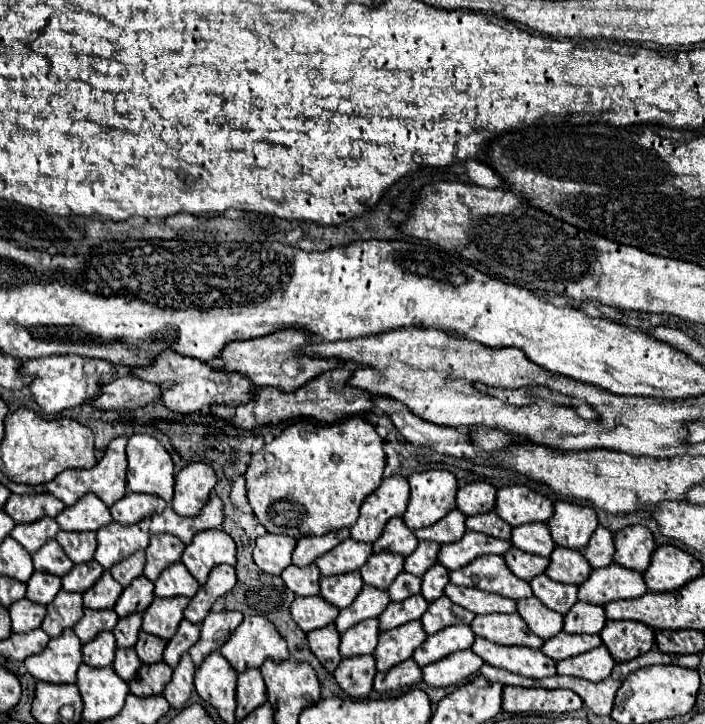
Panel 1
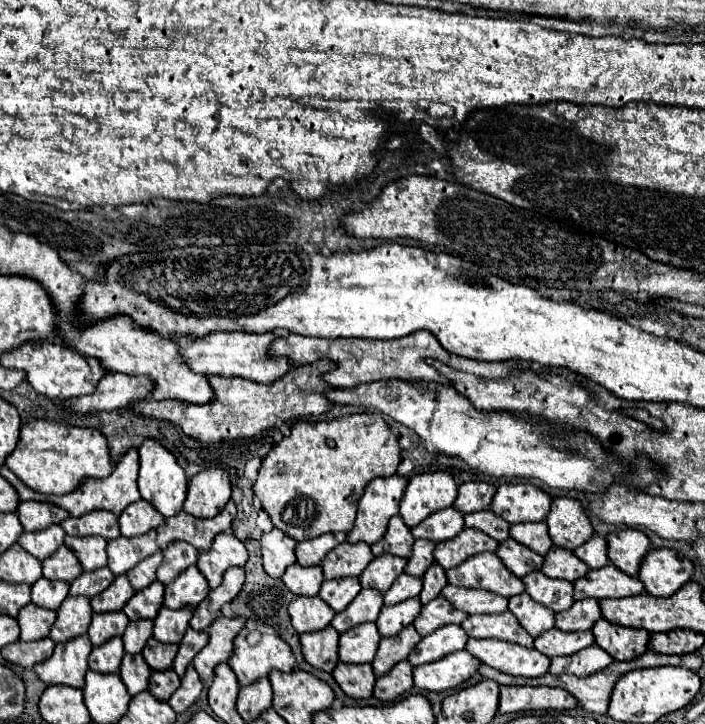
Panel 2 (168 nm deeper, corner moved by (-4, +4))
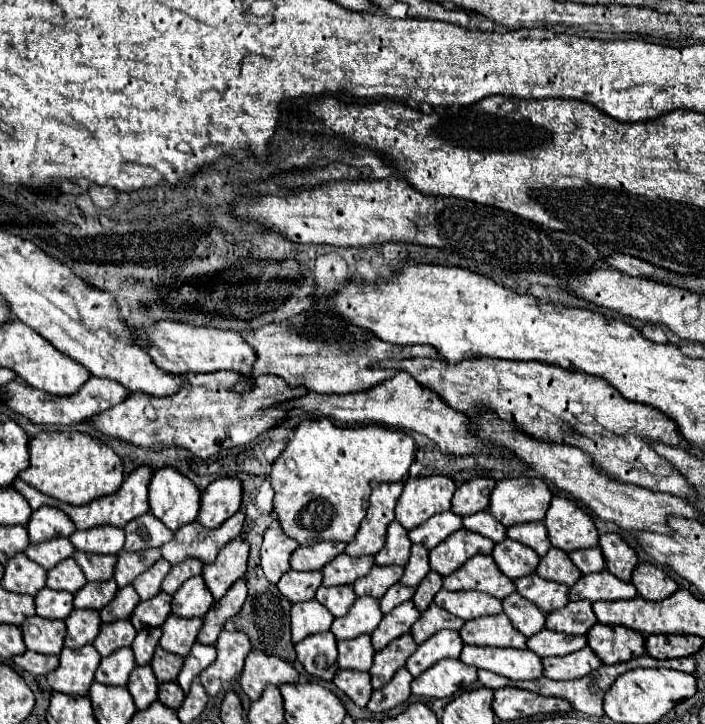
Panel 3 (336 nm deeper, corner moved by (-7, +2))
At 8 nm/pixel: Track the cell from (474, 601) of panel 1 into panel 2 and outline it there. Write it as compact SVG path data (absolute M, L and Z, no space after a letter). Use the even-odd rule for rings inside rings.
M447 584L441 590L441 596L449 600L457 610L467 614L499 614L507 610L507 598L491 594L487 590L469 590Z

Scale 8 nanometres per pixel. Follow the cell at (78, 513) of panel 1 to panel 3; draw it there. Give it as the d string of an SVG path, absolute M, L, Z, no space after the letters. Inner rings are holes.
M98 526L92 530L76 530L70 536L76 550L94 554L118 554L124 548L124 530L114 526Z

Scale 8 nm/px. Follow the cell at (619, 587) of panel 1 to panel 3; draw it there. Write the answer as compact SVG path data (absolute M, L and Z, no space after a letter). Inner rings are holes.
M608 570L586 574L570 588L570 600L630 600L636 596L638 592L632 582L622 582Z

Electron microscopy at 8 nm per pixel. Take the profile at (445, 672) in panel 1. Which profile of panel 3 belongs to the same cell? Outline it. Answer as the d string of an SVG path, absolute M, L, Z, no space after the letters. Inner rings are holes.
M440 660L412 680L412 694L426 698L450 698L478 680L478 670L462 660Z

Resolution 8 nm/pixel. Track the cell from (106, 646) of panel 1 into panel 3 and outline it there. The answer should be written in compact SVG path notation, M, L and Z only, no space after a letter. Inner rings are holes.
M120 648L110 656L100 660L96 670L96 682L110 684L110 686L126 686L132 668L136 666L134 654L130 648Z

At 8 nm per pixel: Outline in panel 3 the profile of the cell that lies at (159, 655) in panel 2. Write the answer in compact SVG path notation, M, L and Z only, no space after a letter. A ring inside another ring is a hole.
M158 646L156 652L154 652L154 658L152 658L150 666L152 666L158 682L172 682L172 680L176 680L178 672L182 668L182 662L184 662L182 656L166 652L166 650L162 650Z

